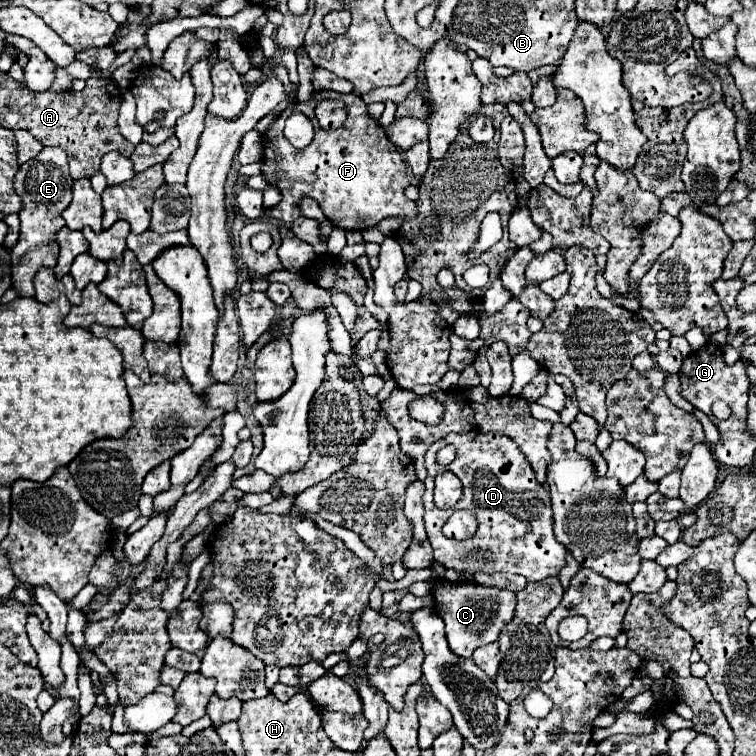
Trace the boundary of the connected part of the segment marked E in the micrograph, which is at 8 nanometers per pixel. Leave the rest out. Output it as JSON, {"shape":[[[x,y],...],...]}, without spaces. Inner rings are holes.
{"shape":[[[45,147],[33,161],[27,161],[19,167],[15,175],[15,193],[23,201],[23,209],[19,213],[21,233],[17,245],[11,249],[11,269],[13,269],[13,289],[21,297],[33,297],[33,277],[41,267],[55,267],[59,257],[57,231],[65,227],[61,213],[71,203],[71,187],[73,179],[69,177],[67,153],[61,147]]]}

